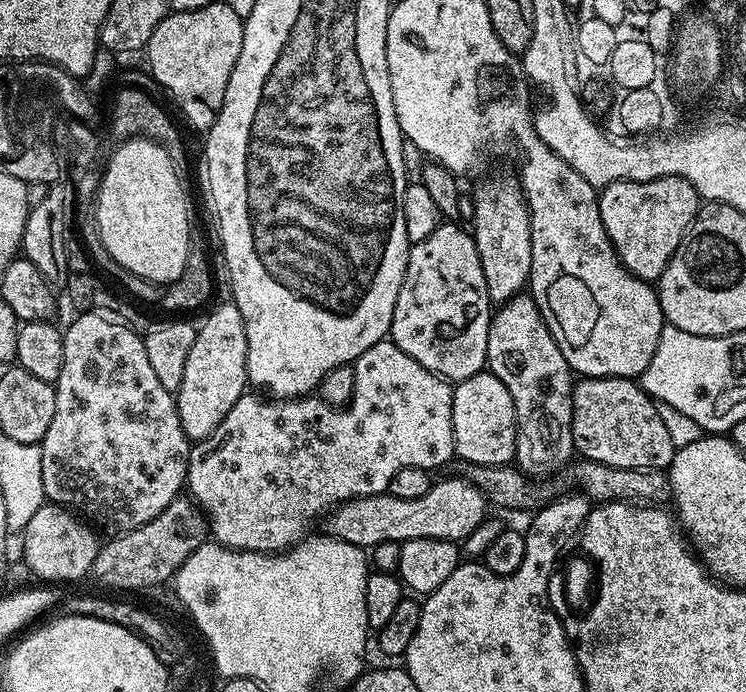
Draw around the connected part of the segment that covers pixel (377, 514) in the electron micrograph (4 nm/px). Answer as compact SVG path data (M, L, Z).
M463 478L455 479L437 479L432 488L422 494L422 498L394 498L381 494L347 500L331 509L327 517L327 535L365 550L377 548L382 542L401 545L405 540L414 538L442 538L461 542L486 519L487 512L484 511L490 508L490 504L481 488Z

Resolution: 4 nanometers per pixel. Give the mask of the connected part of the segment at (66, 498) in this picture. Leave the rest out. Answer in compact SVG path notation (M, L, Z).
M82 312L75 318L77 320L69 328L65 327L63 329L62 374L58 374L54 385L56 409L54 410L54 418L50 422L50 430L46 430L44 439L39 443L42 450L42 486L44 487L44 494L51 503L58 504L61 508L79 514L85 521L95 525L97 529L108 527L109 533L112 534L129 532L146 522L150 522L150 518L158 518L158 514L162 514L162 510L166 510L166 506L170 506L170 502L174 502L176 497L181 495L188 479L190 441L188 435L182 430L182 422L178 418L175 395L168 392L166 386L162 386L162 382L158 382L154 369L150 367L150 357L146 354L143 335L123 322L115 324L112 320L103 320L105 317L99 312Z

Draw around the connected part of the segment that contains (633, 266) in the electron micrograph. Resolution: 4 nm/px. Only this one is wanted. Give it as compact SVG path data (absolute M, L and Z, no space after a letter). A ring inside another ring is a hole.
M663 176L657 180L646 182L634 182L633 180L619 180L613 184L607 184L599 193L600 213L602 222L606 226L606 234L611 238L616 247L616 253L620 255L620 261L626 265L639 280L649 282L659 281L664 267L670 262L674 250L682 242L682 238L688 232L688 227L700 213L702 201L698 190L686 178L681 176Z

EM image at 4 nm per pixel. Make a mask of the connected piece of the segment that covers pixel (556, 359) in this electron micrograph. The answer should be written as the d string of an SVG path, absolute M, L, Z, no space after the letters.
M521 294L499 305L492 313L488 345L486 346L488 362L487 371L496 375L510 390L510 398L514 398L516 411L516 459L521 472L533 478L552 478L568 467L574 456L572 446L572 390L574 373L572 367L562 358L562 350L558 342L554 342L554 334L546 326L540 308L531 295Z

